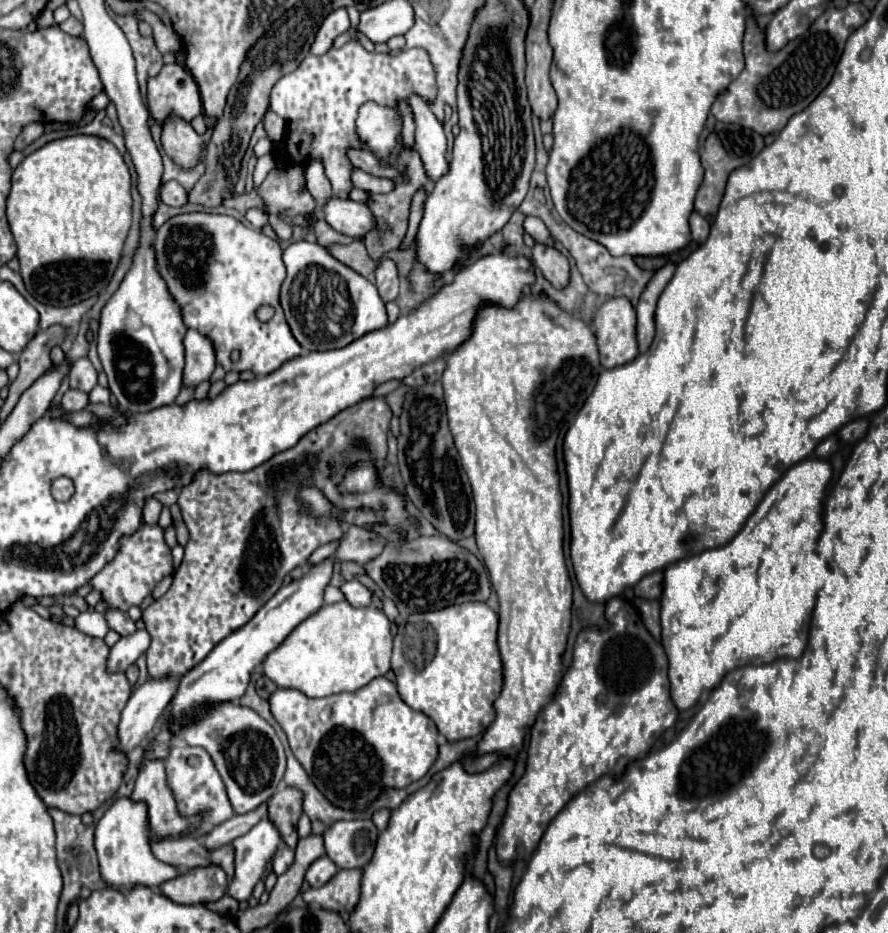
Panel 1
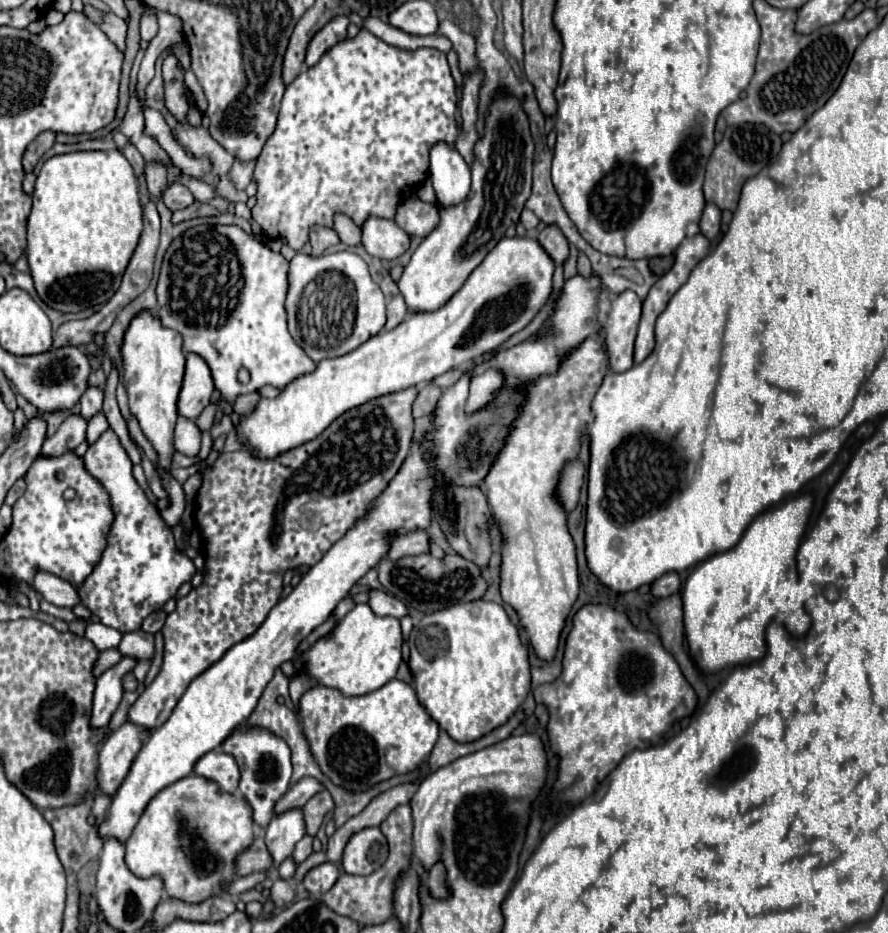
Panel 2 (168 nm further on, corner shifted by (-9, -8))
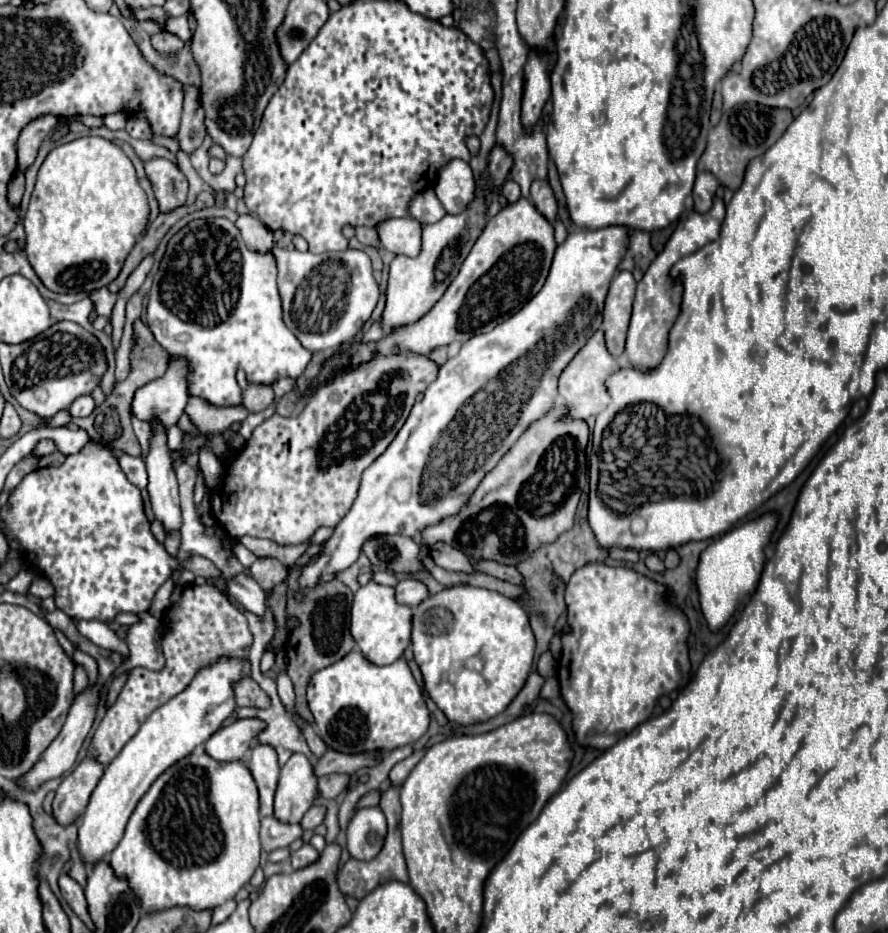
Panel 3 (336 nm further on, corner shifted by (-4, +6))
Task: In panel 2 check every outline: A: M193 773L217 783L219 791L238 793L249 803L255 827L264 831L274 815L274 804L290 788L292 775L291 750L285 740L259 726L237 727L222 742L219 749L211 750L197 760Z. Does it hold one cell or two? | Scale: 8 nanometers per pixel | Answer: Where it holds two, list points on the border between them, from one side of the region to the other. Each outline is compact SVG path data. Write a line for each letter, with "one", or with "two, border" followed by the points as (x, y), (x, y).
A: two, border (218, 750), (228, 753), (236, 763), (239, 773), (237, 782), (238, 792)

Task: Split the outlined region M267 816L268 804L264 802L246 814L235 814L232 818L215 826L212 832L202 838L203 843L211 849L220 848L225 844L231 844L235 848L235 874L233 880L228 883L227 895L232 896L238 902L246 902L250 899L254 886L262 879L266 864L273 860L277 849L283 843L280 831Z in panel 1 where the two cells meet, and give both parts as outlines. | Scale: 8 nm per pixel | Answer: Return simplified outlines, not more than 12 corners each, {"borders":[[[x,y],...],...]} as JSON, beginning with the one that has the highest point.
{"borders":[[[268,804],[235,814],[206,834],[211,849],[231,844],[268,816]],[[268,817],[233,840],[227,895],[250,899],[282,835]]]}

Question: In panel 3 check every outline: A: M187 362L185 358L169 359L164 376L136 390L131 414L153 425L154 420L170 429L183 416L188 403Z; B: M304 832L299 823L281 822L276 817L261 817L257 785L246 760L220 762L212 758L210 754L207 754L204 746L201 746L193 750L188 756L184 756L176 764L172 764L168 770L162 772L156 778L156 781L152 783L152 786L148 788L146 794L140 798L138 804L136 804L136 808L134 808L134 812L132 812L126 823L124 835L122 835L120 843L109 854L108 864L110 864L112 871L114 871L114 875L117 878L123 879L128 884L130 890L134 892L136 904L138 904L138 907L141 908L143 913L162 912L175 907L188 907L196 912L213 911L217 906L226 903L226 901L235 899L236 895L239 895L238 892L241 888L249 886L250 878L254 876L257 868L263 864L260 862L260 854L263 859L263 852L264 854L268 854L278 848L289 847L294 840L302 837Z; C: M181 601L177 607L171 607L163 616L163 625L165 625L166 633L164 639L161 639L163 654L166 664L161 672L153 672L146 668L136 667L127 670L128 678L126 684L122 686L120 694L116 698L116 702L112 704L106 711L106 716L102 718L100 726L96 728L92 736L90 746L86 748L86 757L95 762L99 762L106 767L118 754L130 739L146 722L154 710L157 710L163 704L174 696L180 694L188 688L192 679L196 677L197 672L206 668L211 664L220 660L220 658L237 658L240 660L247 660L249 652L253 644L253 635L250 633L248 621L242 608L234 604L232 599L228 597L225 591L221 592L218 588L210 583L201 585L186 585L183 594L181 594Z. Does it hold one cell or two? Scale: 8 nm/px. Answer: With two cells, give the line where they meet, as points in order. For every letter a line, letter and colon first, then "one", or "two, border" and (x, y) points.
A: one
B: two, border (261, 817), (258, 834), (262, 852)
C: one

